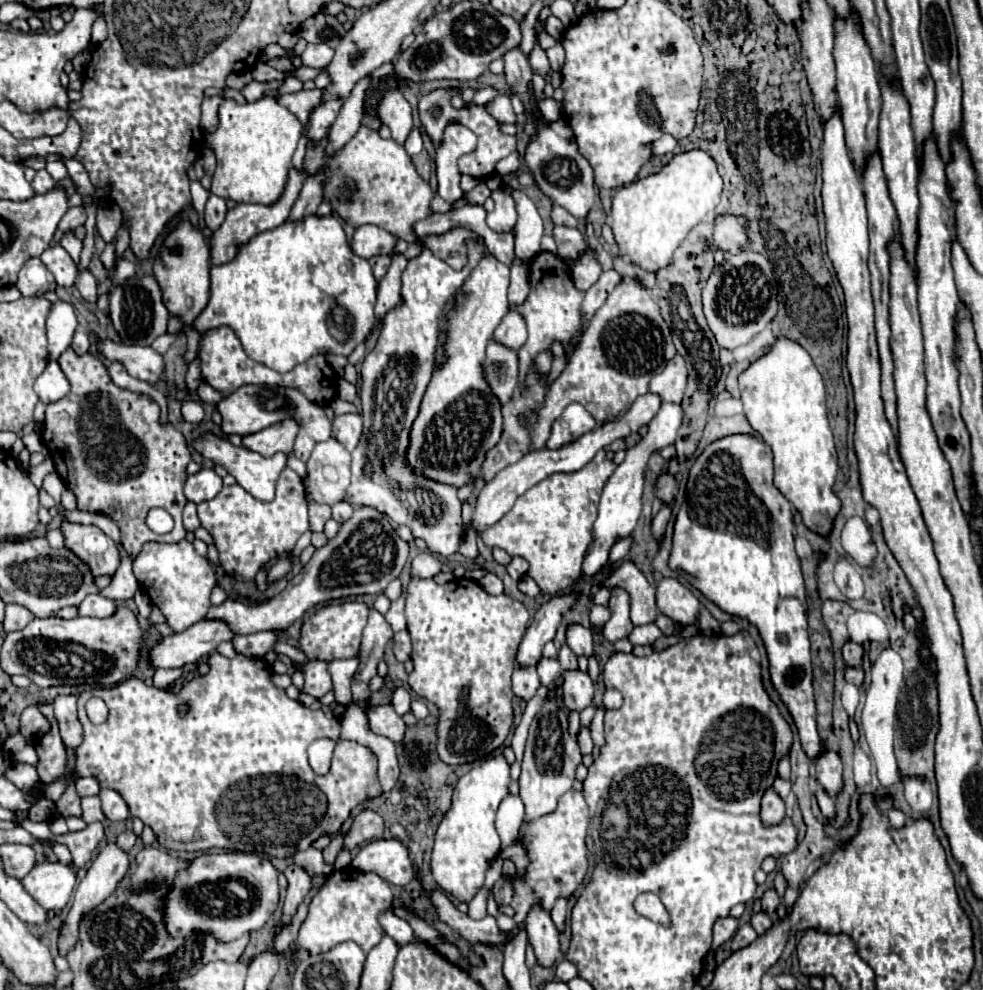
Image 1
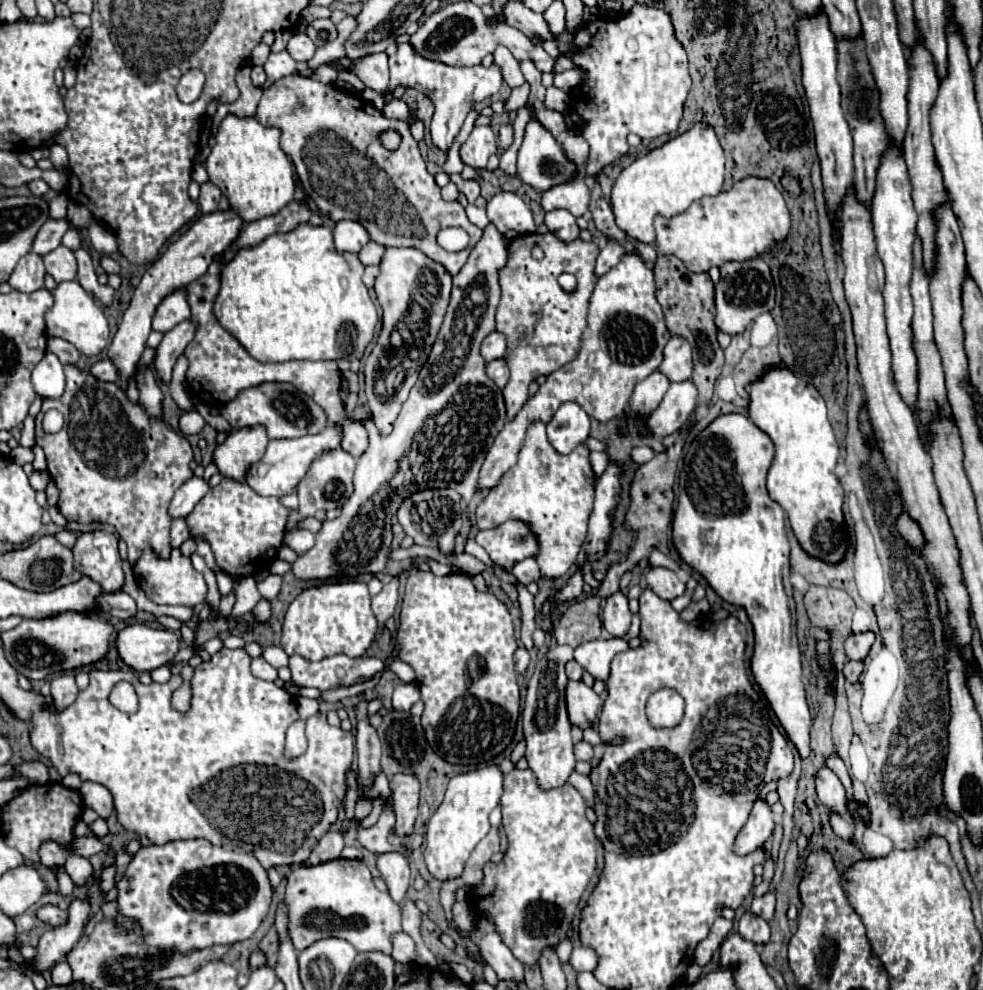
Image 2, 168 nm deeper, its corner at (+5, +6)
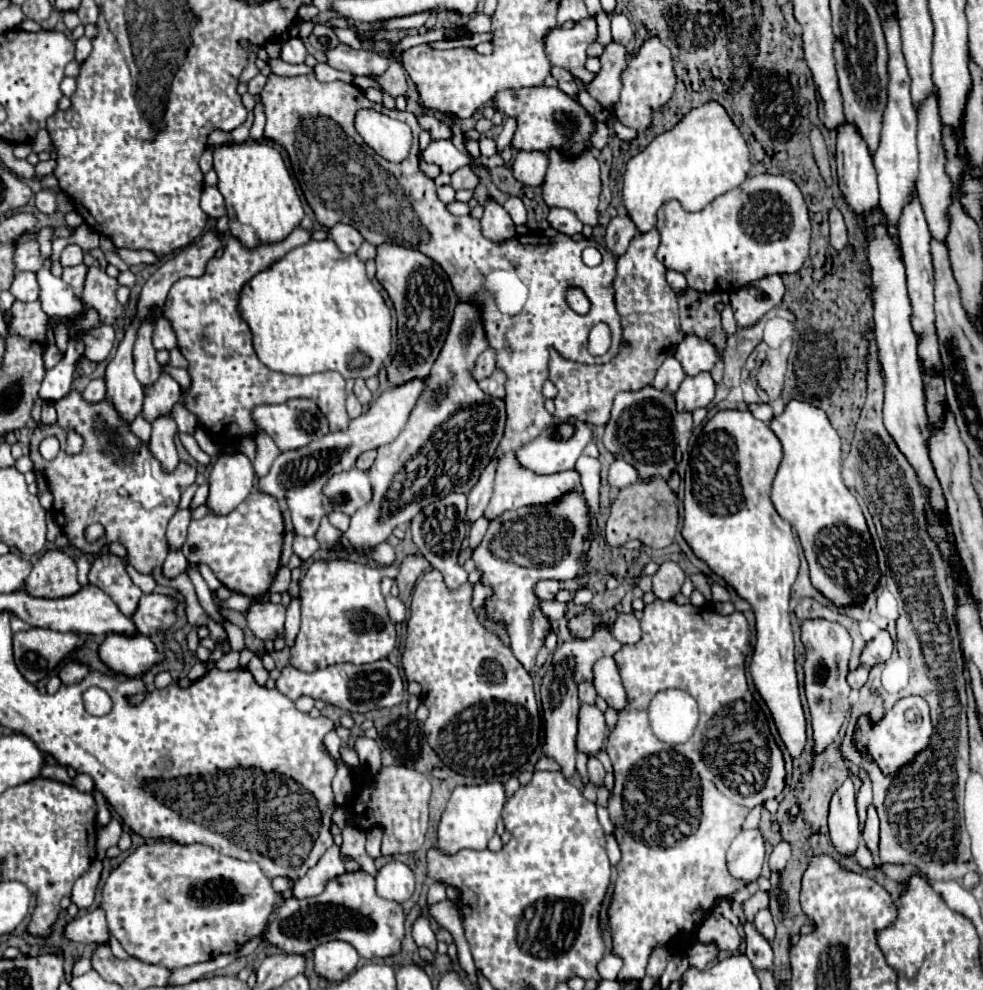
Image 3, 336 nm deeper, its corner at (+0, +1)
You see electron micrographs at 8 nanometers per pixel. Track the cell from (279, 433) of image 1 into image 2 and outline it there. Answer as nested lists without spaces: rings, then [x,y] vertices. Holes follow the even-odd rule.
[[[263,426],[235,430],[223,444],[217,444],[217,448],[213,450],[213,464],[223,478],[245,482],[245,478],[241,478],[241,472],[263,458],[267,442],[269,438]]]

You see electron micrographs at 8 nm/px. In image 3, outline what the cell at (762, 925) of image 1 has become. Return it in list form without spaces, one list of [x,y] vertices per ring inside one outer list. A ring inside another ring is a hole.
[[[752,923],[744,925],[744,933],[746,933],[746,955],[752,961],[752,965],[756,969],[772,969],[772,947],[770,943],[758,933],[758,929]]]

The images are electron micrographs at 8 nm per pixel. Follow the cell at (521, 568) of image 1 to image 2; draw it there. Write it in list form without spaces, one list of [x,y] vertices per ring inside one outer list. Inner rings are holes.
[[[527,558],[523,562],[517,562],[511,570],[515,574],[515,578],[521,582],[521,584],[531,584],[531,582],[537,582],[543,574],[539,570],[539,564],[533,560],[533,558]]]

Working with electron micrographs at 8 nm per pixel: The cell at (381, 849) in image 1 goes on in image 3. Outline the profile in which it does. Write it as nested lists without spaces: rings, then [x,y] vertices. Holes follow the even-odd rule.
[[[388,861],[376,877],[376,891],[380,897],[404,903],[414,893],[414,873],[402,861]]]

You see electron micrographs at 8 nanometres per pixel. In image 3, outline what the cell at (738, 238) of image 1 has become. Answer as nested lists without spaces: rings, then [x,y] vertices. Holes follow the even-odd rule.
[[[784,175],[748,177],[742,185],[716,197],[710,205],[696,213],[684,211],[676,201],[666,203],[658,211],[658,231],[662,235],[662,241],[656,257],[664,267],[680,271],[692,289],[704,293],[730,293],[736,287],[744,287],[756,279],[762,279],[764,275],[796,273],[808,255],[810,243],[810,221],[804,197],[794,181]]]

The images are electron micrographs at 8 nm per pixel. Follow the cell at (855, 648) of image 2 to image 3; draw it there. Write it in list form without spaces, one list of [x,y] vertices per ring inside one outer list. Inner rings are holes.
[[[880,631],[872,641],[866,643],[866,647],[860,655],[860,663],[864,667],[874,667],[876,663],[882,663],[890,657],[892,647],[894,647],[894,643],[892,643],[890,635],[886,631]]]

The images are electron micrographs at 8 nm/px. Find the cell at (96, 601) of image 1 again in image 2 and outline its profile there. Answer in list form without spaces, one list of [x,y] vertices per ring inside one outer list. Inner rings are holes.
[[[103,592],[99,596],[99,606],[103,608],[105,614],[117,616],[121,620],[135,618],[135,614],[137,614],[135,600],[129,594],[125,594],[125,592],[115,592],[115,594],[105,594]]]

